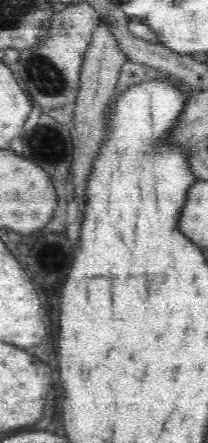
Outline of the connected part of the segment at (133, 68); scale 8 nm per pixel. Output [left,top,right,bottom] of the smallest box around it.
[106,58,165,111]

